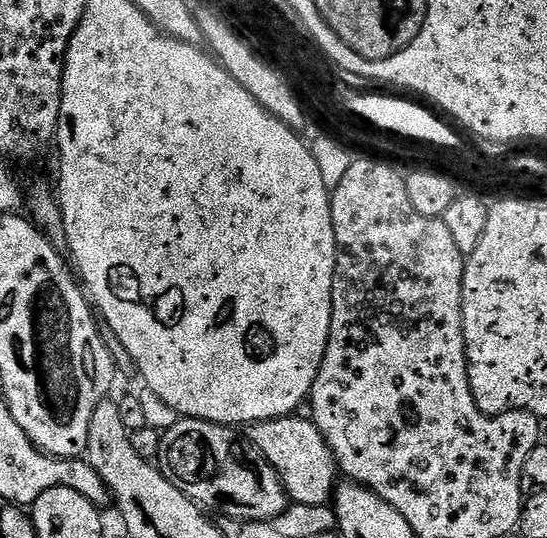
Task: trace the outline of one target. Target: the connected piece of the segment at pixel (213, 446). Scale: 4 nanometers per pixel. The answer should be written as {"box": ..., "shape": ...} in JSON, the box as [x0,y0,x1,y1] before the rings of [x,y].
{"box":[156,417,291,522],"shape":[[[194,417],[178,419],[175,427],[161,433],[161,447],[156,458],[159,468],[171,484],[183,491],[183,495],[206,510],[222,509],[220,512],[224,516],[240,522],[275,519],[283,515],[283,511],[291,504],[285,484],[279,479],[275,467],[271,467],[271,463],[267,463],[263,454],[250,443],[248,436],[241,434],[240,437],[237,433],[240,432],[236,428],[200,421]]]}

